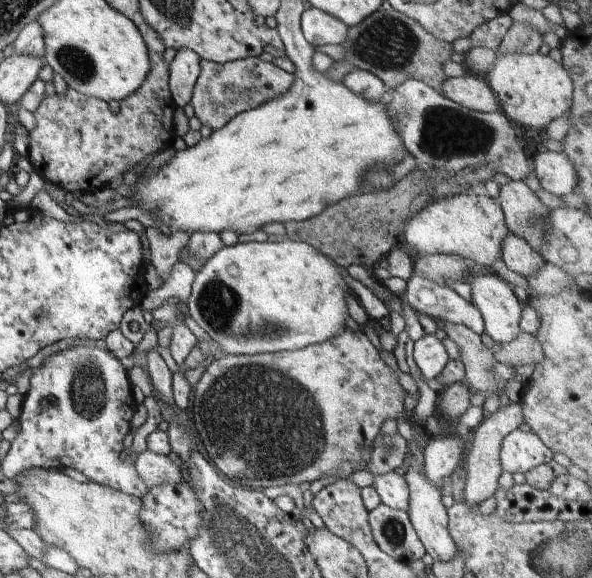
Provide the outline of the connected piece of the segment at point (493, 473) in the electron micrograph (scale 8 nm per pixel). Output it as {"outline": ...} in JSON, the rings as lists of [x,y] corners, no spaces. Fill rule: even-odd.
{"outline":[[[510,403],[506,407],[500,407],[498,411],[491,414],[485,421],[473,431],[470,437],[470,450],[465,454],[465,460],[468,463],[467,478],[465,481],[464,503],[469,508],[478,508],[479,503],[492,497],[499,488],[498,478],[502,475],[501,466],[501,443],[502,440],[511,431],[520,426],[523,421],[523,409],[521,404]],[[472,446],[472,447],[471,447]]]}

